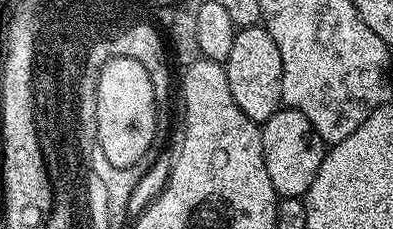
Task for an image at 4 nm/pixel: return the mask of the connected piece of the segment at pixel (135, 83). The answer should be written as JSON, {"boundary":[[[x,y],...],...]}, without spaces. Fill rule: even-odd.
{"boundary":[[[109,59],[97,80],[96,138],[99,153],[106,156],[109,167],[131,168],[136,162],[143,162],[158,132],[156,122],[156,97],[146,68],[138,60]]]}

